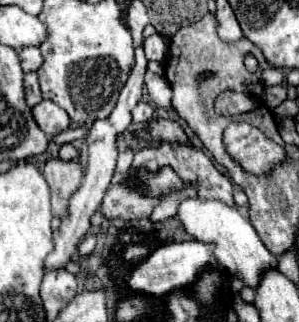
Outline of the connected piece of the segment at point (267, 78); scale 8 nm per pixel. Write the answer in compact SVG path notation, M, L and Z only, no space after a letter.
M267 67L267 69L263 71L263 75L261 75L261 83L263 83L263 87L281 85L281 83L283 83L283 75L281 75L281 71L275 69L275 67Z

